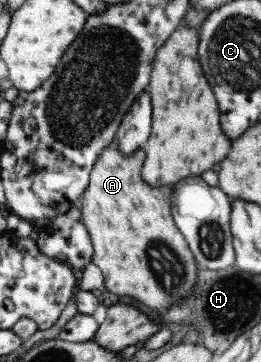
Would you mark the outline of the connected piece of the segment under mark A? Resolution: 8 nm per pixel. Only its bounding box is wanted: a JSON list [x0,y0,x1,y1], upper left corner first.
[79,142,198,314]

